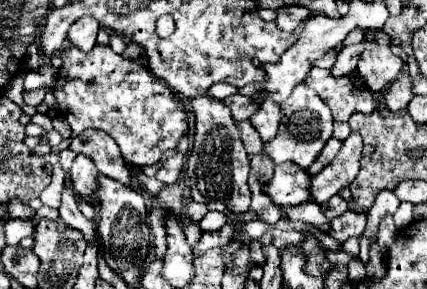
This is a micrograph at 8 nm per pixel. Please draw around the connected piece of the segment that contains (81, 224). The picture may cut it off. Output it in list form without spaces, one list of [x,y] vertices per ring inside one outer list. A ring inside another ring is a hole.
[[[64,187],[64,191],[62,191],[62,205],[60,205],[58,211],[60,211],[60,219],[62,219],[66,225],[76,227],[78,231],[82,231],[86,239],[92,237],[92,241],[94,241],[94,237],[96,237],[96,241],[100,241],[98,231],[92,229],[92,225],[88,225],[88,221],[82,217],[82,213],[80,213],[80,209],[78,209],[78,203],[76,203],[74,193],[72,193],[70,187]]]

